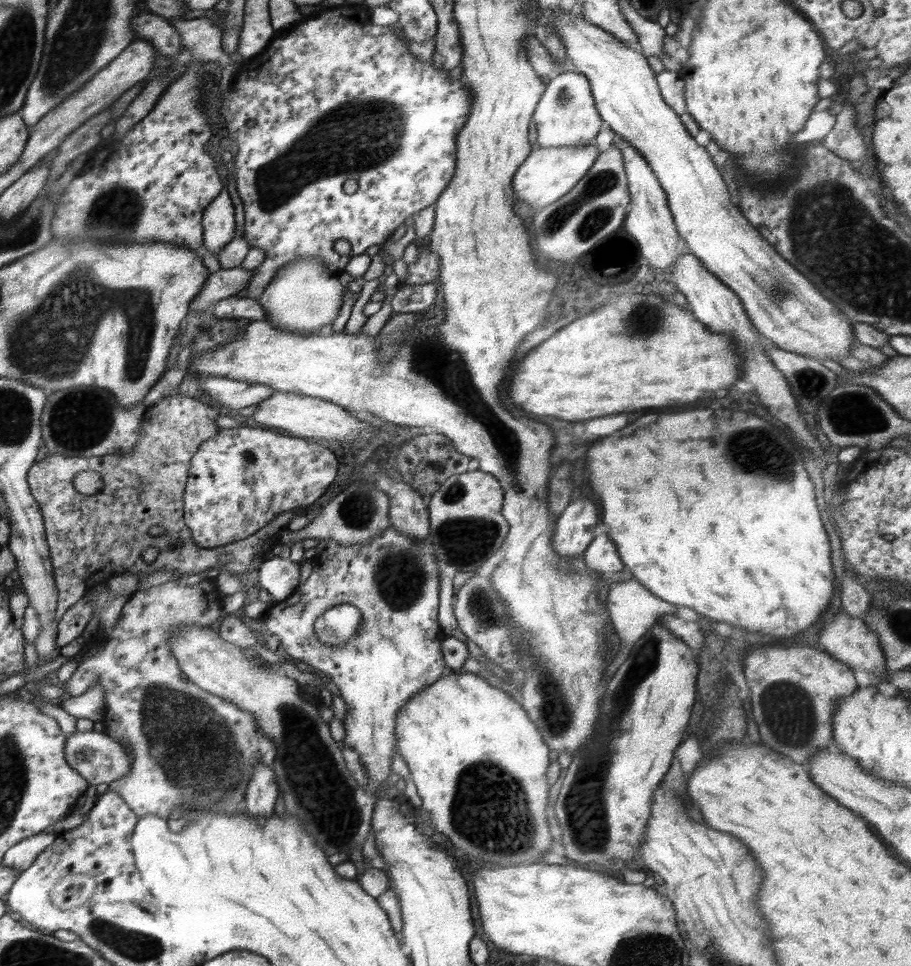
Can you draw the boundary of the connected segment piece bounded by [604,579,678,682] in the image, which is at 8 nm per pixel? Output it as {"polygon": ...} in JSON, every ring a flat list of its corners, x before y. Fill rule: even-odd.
{"polygon":[[631,579,624,580,624,582,616,582,616,584,610,586,607,608,612,626,620,638,618,653,616,653,616,656,611,660,608,668,606,668,606,678,604,678,604,680,608,680,609,682,620,665,623,665,634,643,638,641,648,629,652,628,652,625,659,620,661,615,676,615,678,606,677,604,672,604,671,602,662,600,662,598,658,598,658,596,652,594,642,583,638,581,635,582]]}

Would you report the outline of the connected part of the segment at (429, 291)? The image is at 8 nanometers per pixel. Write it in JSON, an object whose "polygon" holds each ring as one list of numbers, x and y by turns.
{"polygon":[[436,282,406,285,402,284,394,294,390,304,395,313,418,313,428,310,436,303]]}

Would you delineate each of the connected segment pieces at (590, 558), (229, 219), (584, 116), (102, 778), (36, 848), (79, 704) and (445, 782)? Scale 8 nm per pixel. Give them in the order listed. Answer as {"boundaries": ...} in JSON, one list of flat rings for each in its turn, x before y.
{"boundaries":[[[607,533,596,535,582,555,586,567,600,571,605,575,618,572,624,568,616,543]],[[227,189,206,207,202,216,204,228,204,249,218,254,228,242,232,242,236,232,234,202,230,199]],[[576,70,556,75,545,86,533,114,537,128,537,141,540,147,561,147,586,145,594,142,603,119,598,114,596,103,586,76]],[[94,730,80,732,75,731,66,737,65,748,66,762,77,769,90,784,110,784,124,775,130,774,133,770,133,764,130,763,128,755,124,752,122,744,119,741,108,736,106,732,96,732]],[[38,832,37,835,30,836,29,839,21,840,20,843,14,844,5,852,2,866,21,873,34,863,36,856,40,855,40,852,46,849,57,835,55,832]],[[98,684,81,694,81,696,71,697,66,700,62,704,62,708,78,720,86,720,87,722,103,720,105,713,103,694,104,690]],[[447,671,442,677,438,678,438,681,421,690,419,694,416,694,400,708,400,712,396,715,396,747,398,753,408,765,412,782,416,785,417,792,422,799,422,808,430,814,429,820,432,828,434,827,440,834,447,836,448,840,458,850,464,850,464,852,468,852,476,858,482,858,484,862,504,860,504,862,510,862,510,864,532,864,532,862,538,862,542,852,552,848,552,838,554,838,555,833,553,833,553,822,549,821,551,813,548,808,548,792,550,788,548,788,546,778,546,770,550,764,550,760,548,760,550,749,542,740,538,728,534,726,534,722,530,720,521,703,515,701,502,689,490,685,486,679,478,676,477,673]]]}

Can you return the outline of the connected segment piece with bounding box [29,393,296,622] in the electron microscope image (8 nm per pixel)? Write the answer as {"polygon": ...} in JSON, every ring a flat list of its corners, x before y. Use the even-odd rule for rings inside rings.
{"polygon":[[173,393,172,396,161,399,145,412,140,428,140,440,129,455,64,457,48,454,44,460,30,468,29,488,44,514,49,553,52,554,53,572,56,576,58,592,60,592,60,598,57,600,57,622,60,622,62,615,78,602,80,594,84,596,84,592,90,586,102,581,106,582,112,575,121,571,128,571,138,576,142,573,170,569,193,575,216,568,220,557,225,554,232,558,228,569,231,570,231,574,237,575,251,571,250,567,256,556,260,555,262,560,266,560,266,556,274,546,279,544,276,534,287,530,288,524,296,514,295,510,276,515,272,522,252,536,235,543,206,549,199,548,200,546,192,540,183,514,183,495,189,478,188,470,190,470,191,459,201,445,206,443,206,440,214,439,221,432,222,429,216,425,219,417,220,409,217,406,208,406,190,396],[84,470,94,470,101,476,102,487,96,495,84,495,74,489,73,481,76,474],[156,525,163,526,165,532,159,536,148,536,147,531],[149,546,156,546,160,550,160,554,152,564,146,564,141,556]]}

